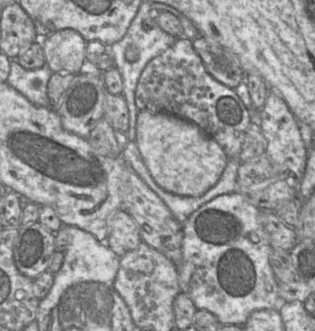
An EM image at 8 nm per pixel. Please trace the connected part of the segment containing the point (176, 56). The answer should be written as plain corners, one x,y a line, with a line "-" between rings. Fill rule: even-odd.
178,37
171,47
147,63
138,81
135,102
139,111
165,112
196,124
220,145
228,158
239,156
246,131
252,122
252,113
235,90
215,80
207,72
201,58
194,50
192,40
184,37

